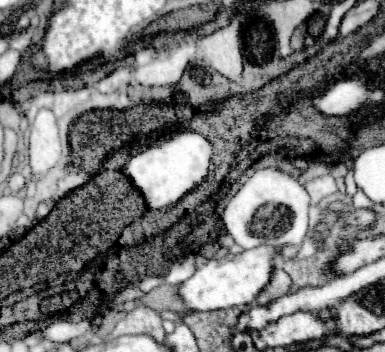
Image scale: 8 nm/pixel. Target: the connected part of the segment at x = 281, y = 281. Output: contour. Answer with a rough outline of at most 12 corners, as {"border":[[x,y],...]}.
{"border":[[276,268],[270,284],[258,294],[258,304],[270,304],[286,296],[290,276]]}

